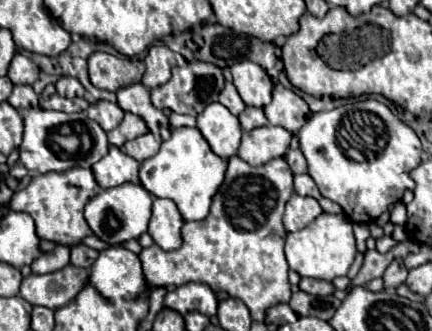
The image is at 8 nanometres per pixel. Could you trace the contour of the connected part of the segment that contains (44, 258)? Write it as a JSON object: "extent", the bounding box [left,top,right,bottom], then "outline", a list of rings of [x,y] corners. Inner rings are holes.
{"extent":[31,245,69,275],"outline":[[[57,245],[53,251],[43,253],[41,257],[37,257],[31,263],[31,271],[35,275],[43,275],[43,273],[53,273],[59,271],[61,267],[65,267],[69,263],[69,247],[61,247]]]}

